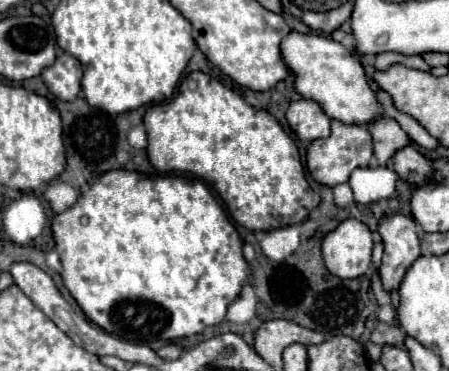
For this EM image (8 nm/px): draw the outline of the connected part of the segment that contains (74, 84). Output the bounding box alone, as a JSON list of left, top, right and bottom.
[42,54,82,102]

